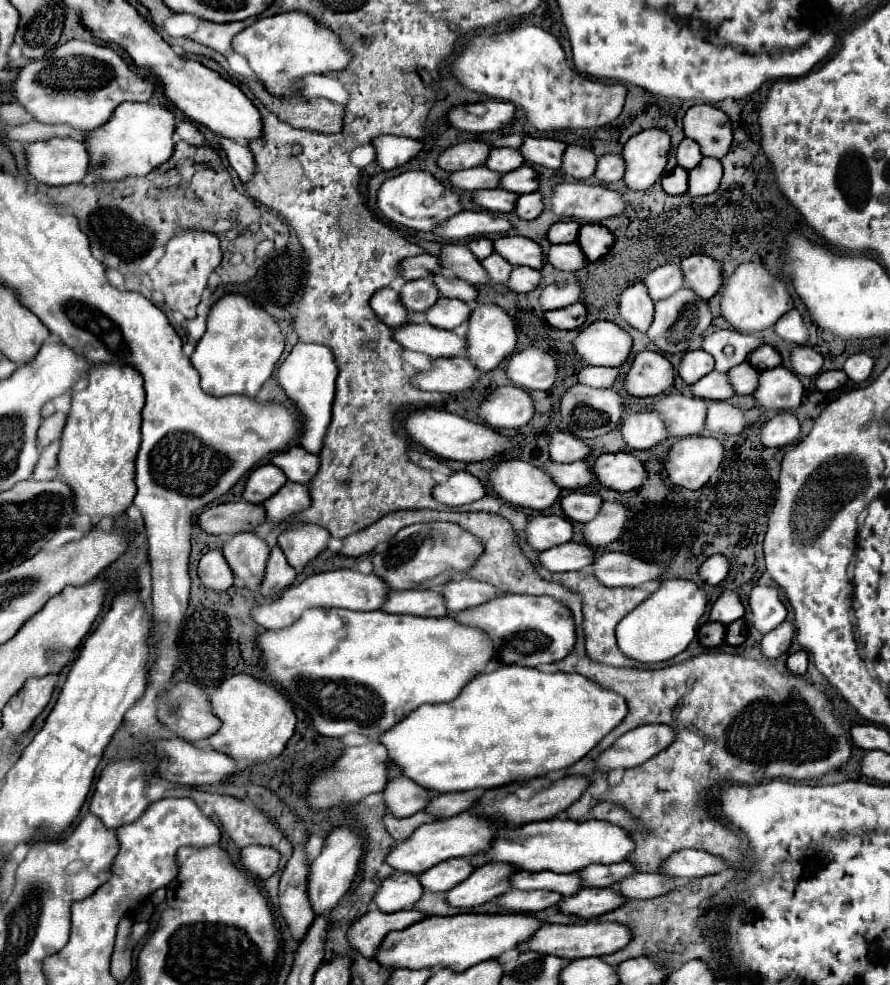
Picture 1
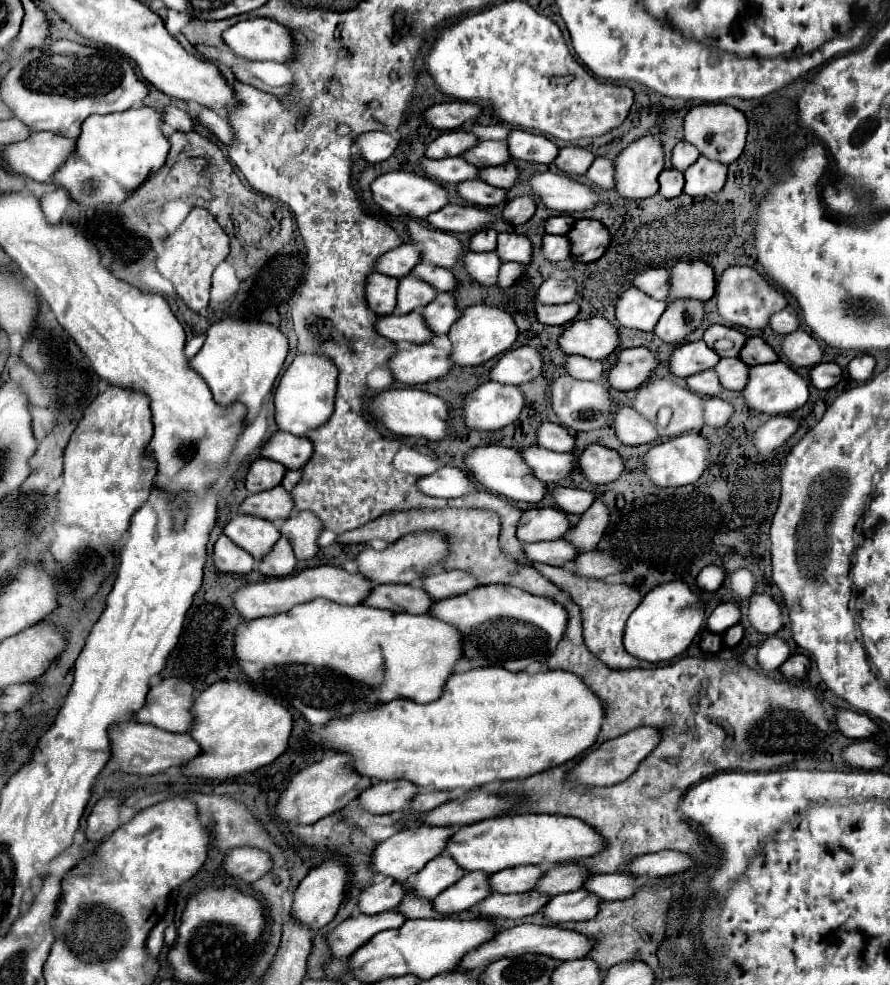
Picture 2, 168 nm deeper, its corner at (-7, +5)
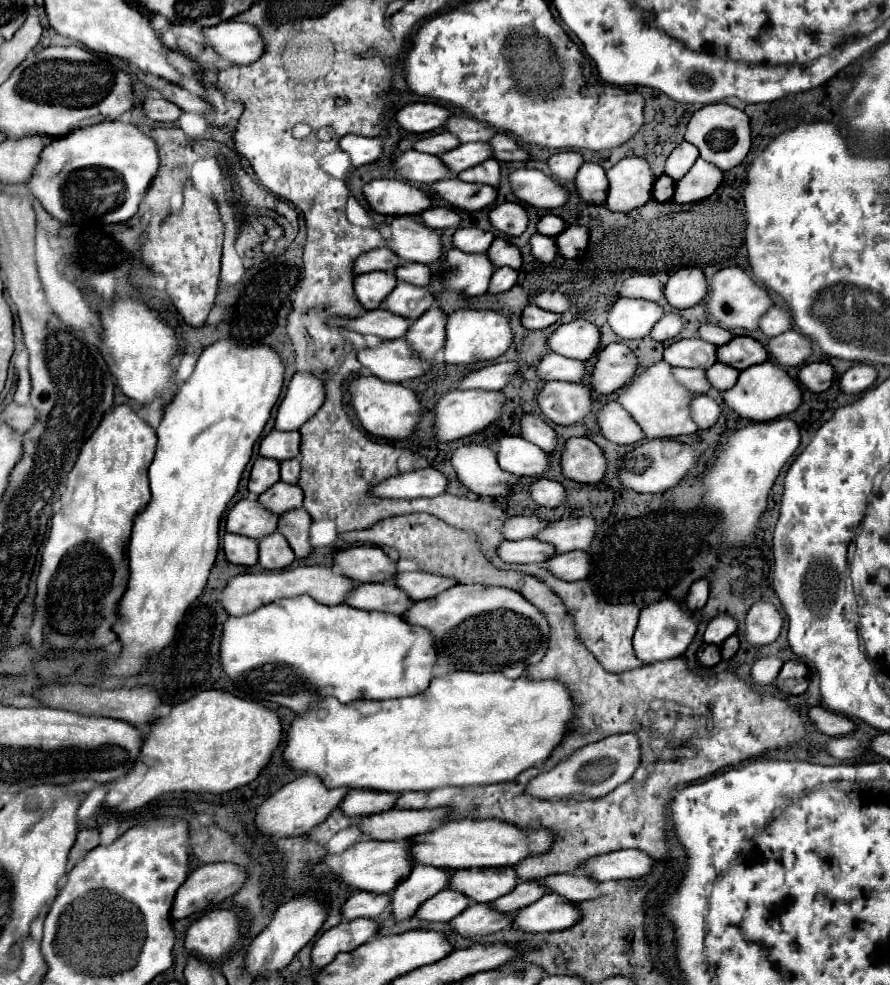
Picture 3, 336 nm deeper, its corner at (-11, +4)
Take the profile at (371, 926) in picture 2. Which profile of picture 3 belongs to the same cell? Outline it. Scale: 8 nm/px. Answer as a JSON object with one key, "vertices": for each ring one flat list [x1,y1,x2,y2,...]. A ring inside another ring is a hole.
{"vertices":[[358,918,354,922,340,922,338,926,326,930,316,942,310,952,312,966,322,968,334,960,338,952,350,952,360,944,368,942,376,934,378,926,374,920]]}

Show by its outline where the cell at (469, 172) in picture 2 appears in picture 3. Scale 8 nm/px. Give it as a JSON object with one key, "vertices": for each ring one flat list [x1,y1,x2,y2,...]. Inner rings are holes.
{"vertices":[[416,150,402,152,394,160,394,172,408,182,420,182,420,184,432,184,448,176,446,166,440,162,438,156,422,154]]}

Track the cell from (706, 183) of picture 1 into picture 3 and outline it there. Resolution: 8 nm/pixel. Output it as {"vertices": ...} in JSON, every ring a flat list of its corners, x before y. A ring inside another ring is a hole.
{"vertices":[[698,158,696,164,690,168,690,172,676,182,672,200,678,204,698,202,708,198,720,184,722,184,722,172,716,166,708,164,706,160]]}

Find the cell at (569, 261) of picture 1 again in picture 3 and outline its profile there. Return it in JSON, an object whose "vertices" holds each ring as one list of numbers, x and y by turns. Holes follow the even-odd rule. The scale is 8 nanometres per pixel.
{"vertices":[[534,234,530,238,530,252,538,262,552,262,558,254,556,254,556,242,550,236,542,236,542,234]]}

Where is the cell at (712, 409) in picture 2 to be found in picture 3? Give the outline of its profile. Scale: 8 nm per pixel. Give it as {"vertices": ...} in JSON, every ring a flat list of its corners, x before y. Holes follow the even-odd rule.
{"vertices":[[700,394,700,396,694,396,692,402,690,402,690,414,692,414,692,420,700,426,700,428,710,428,716,424,718,416,720,416,720,406,718,402,714,402,710,396,706,394]]}

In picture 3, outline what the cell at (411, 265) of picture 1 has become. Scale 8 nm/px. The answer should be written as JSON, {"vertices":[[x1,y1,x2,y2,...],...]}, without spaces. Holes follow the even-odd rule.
{"vertices":[[378,248,378,250,368,250,364,252,364,256,360,254,358,260,354,260,352,270,356,274,366,274,366,272,376,272,376,270,392,270,394,266,398,266,398,258,396,254,388,252,388,248]]}

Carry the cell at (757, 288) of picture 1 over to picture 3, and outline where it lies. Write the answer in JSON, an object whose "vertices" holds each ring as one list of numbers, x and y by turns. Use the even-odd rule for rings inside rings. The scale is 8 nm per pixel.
{"vertices":[[730,266,730,268,722,268,712,276,712,282,708,286,708,302,706,302,706,310,708,314,722,326,728,330,734,328,746,328,746,330,756,330,758,328,758,320,760,316,772,306,772,298,770,294,760,288,758,284,754,284,754,280,738,266]]}

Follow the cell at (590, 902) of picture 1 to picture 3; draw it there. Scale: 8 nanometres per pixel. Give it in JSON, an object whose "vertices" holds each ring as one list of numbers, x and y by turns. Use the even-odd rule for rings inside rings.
{"vertices":[[544,894,534,904,520,908,512,918,512,928,522,932,554,932,570,928,576,922,576,904,568,904,562,896]]}

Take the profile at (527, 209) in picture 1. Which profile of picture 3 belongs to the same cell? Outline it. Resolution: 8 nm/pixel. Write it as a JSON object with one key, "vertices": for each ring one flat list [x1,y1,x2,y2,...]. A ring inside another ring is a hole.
{"vertices":[[502,202,490,210,490,224,506,236,520,236,528,226,528,214,518,202]]}

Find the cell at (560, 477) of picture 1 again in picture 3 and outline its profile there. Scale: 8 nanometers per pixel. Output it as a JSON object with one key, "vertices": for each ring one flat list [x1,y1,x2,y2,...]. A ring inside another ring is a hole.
{"vertices":[[502,436,492,444,502,470,516,476,540,478,548,468,548,454,520,436]]}

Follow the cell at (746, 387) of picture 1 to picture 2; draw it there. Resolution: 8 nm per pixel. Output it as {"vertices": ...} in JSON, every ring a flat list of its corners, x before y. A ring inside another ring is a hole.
{"vertices":[[720,359,720,363,714,369,720,375,720,383,724,389,732,391,744,391,748,383,748,365,742,359]]}

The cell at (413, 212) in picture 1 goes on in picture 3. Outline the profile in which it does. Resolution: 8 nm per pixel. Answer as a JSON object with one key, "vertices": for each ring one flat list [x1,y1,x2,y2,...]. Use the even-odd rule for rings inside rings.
{"vertices":[[372,180,364,186,368,204,388,216,398,214,420,214,430,208,430,198,404,180]]}

